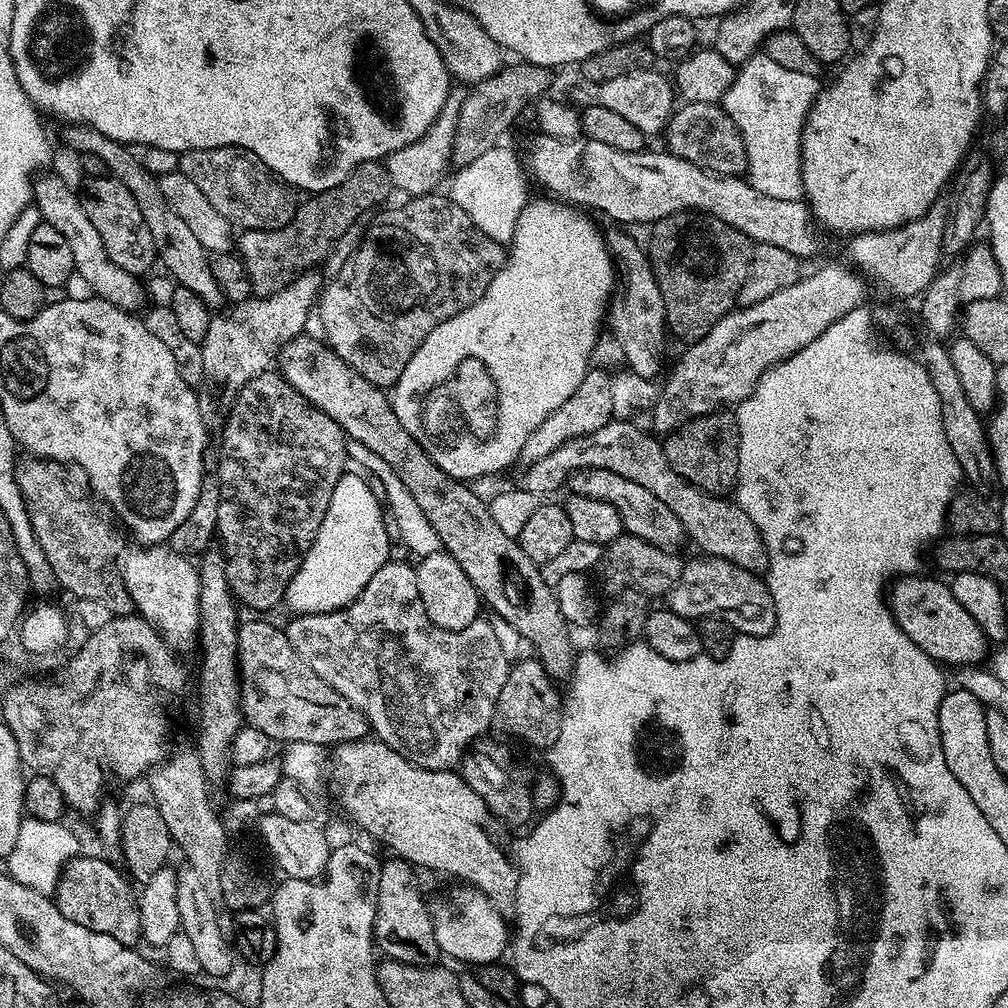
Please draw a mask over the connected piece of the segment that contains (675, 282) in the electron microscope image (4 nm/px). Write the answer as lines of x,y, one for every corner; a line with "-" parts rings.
675,212
651,225
652,237
646,240
648,261
656,275
658,286
662,290
664,303
664,320
668,323
668,331
673,337
691,342
700,340
718,323
726,313
737,307
736,296
742,290
742,282
746,282
746,274
750,274
750,258
754,247
734,226
726,226
713,216
704,212

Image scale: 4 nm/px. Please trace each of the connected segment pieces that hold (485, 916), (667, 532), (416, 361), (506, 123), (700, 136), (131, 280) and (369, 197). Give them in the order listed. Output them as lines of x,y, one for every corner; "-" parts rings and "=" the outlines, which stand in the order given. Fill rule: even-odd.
456,886
449,892
444,892
441,896
431,897
430,907
432,910
432,921
434,922
434,938
438,938
438,946
445,957
449,956
452,960
461,960
464,964
479,966
482,964
495,964
501,959
500,956
510,944
510,928
504,925
501,909
493,904
482,890
471,886
=
590,468
569,476
567,487
571,495
598,498
598,502
610,502
610,506
618,510
618,518
622,518
622,526
629,536
637,536
654,546
669,550
679,549
679,544
685,543
686,533
682,522
678,522
676,515
670,511
670,506
666,506
666,502
661,502
659,498
654,498
654,494
638,486
638,482
630,482
630,478
622,478
613,471
=
556,198
544,199
548,200
529,199
521,210
502,270
494,274
490,286
486,286
486,294
482,294
474,306
466,306
466,310
454,314
454,318
446,318
442,326
434,326
434,330
426,334
422,346
414,350
410,362
406,362
406,370
402,370
398,382
390,389
390,403
394,414
398,414
398,422
402,422
402,426
419,442
422,450
434,458
437,466
455,480
476,482
472,480
504,472
516,459
519,461
523,457
526,438
530,438
530,434
534,434
534,430
538,430
538,426
542,426
542,422
546,422
546,418
550,418
550,414
554,414
554,410
558,410
558,406
562,406
562,402
566,402
566,398
578,390
578,382
582,382
593,363
592,351
596,348
600,327
603,329
606,324
617,273
614,271
612,255
604,245
604,232
596,229
595,222
591,220
593,217
587,211
=
518,60
504,67
488,79
473,85
461,99
451,163
458,168
469,165
488,150
497,147
504,132
511,128
520,112
549,90
551,71
536,64
=
681,103
668,120
667,136
667,151
674,153
678,158
686,158
686,162
694,162
694,166
703,168
706,172
715,172
717,176
743,177
748,171
742,134
734,118
730,118
730,114
726,114
726,110
720,104
=
40,174
35,177
32,185
32,199
34,204
44,204
44,210
40,214
43,223
54,226
58,234
66,237
70,251
74,253
75,271
90,282
95,295
122,310
135,313
136,307
146,300
145,285
137,277
122,270
122,266
114,266
114,262
110,262
102,246
102,238
98,238
98,230
94,230
94,222
90,222
77,189
66,186
62,178
51,174
=
371,160
370,162
366,162
365,164
360,164
354,171
349,174
349,176
343,180
338,186
334,186
330,190
326,190
325,192
317,192
315,194
309,195
307,197
308,200
299,205
296,209
296,213
294,214
294,218
290,218
290,222
286,222
286,226
282,226
281,228
250,228
244,231
241,231
238,236
238,255
240,257
240,261
246,266
246,274
250,278
250,282
252,283
252,291
255,293
257,297
263,298
265,296
273,296
278,290
282,290
286,287
290,282
294,282
299,276
302,275
303,272
307,272
309,270
315,269
316,264
320,264
324,259
328,256
328,251
331,250
332,247
335,246
336,243
339,242
340,239
343,238
344,235
347,234
348,231
351,230
352,227
355,226
356,223
359,222
360,219
363,218
364,215
367,214
371,208
379,209
384,199
387,198
388,195
393,195
394,189
392,187
392,179
390,178
390,174
388,173
387,167
379,160

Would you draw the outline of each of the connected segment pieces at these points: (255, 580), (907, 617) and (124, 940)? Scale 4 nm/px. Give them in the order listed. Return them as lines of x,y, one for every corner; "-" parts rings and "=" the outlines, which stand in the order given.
279,371
263,372
258,374
231,401
226,412
226,419
222,424
220,439
220,469
214,472
220,482
220,501
218,502
218,522
216,523
215,535
218,537
219,547
224,553
226,562
226,578
232,587
232,595
241,605
253,608
253,613
268,614
271,608
281,607
286,590
302,562
306,558
306,550
310,550
312,539
318,534
318,526
322,526
322,518
326,518
326,506
330,506
330,494
334,494
334,486
338,486
338,478
346,471
348,449
346,447
346,435
337,424
322,410
318,410
310,404
290,382
284,379
=
913,574
899,577
891,585
892,593
887,593
886,603
892,611
892,617
898,622
898,626
922,650
930,659
935,660
941,666
956,664
955,666
976,666
980,660
989,655
990,641
984,635
984,631
974,618
963,609
954,598
951,587
932,576
925,574
=
77,854
64,865
64,870
60,873
60,881
54,893
58,910
62,910
70,922
78,922
78,926
86,926
86,930
102,934
107,939
116,941
117,945
139,945
142,937
137,889
131,888
133,885
129,877
123,871
120,873
110,861
84,855

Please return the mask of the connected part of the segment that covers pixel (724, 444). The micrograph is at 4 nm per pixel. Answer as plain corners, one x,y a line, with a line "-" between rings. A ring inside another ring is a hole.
731,411
711,412
688,420
681,428
667,433
662,443
668,465
698,490
724,498
735,489
736,478
740,475
740,435

